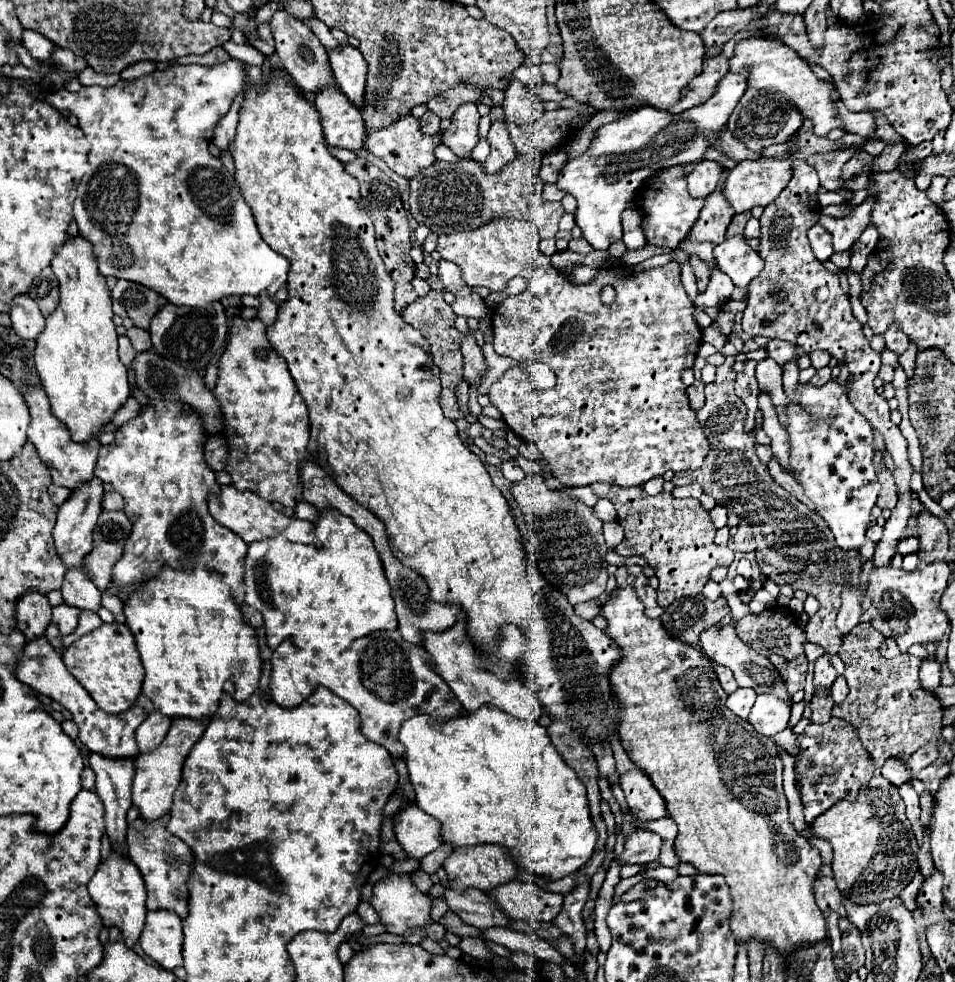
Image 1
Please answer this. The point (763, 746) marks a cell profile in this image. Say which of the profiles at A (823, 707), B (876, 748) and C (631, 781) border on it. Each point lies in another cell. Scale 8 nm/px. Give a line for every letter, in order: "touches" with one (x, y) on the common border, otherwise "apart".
A: apart
B: apart
C: touches (654, 788)

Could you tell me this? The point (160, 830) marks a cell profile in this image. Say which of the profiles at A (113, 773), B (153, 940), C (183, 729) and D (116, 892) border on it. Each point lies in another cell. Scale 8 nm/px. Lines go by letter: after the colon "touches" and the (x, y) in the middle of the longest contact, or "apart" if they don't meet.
A: touches (125, 839)
B: touches (166, 909)
C: touches (155, 818)
D: touches (141, 877)

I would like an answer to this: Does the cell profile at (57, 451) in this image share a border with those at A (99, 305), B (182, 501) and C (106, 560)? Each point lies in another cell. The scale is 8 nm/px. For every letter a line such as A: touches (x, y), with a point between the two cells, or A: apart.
A: touches (61, 420)
B: touches (96, 461)
C: apart

